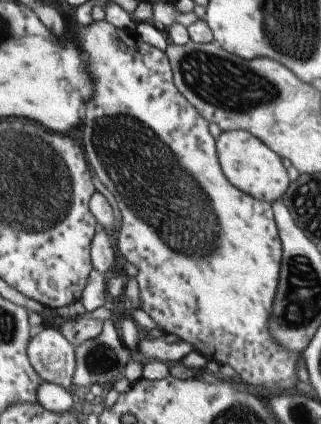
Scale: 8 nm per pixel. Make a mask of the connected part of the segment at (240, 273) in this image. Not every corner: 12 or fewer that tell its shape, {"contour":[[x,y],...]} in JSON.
{"contour":[[68,33],[86,162],[157,335],[272,393],[270,203],[225,179],[163,52]]}

